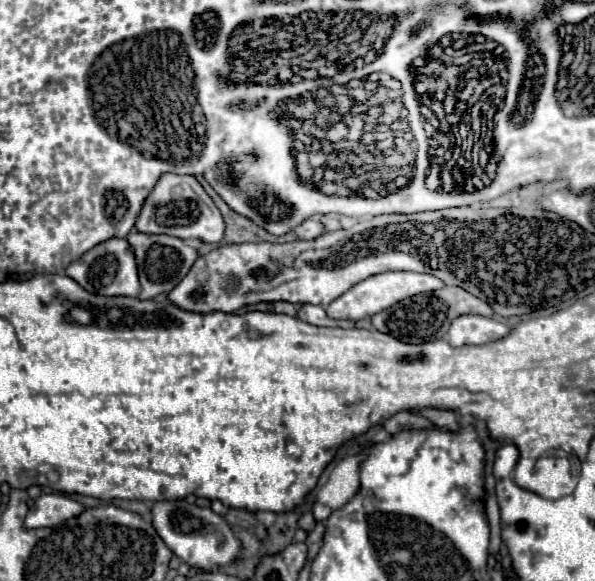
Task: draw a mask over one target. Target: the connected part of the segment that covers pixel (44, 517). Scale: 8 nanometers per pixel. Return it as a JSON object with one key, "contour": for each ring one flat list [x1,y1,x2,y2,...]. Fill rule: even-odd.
{"contour":[[43,493,33,509,29,509,29,515,25,519,27,529,35,527,55,527,67,519,79,517,83,513,83,505,71,497,59,495,59,493]]}

